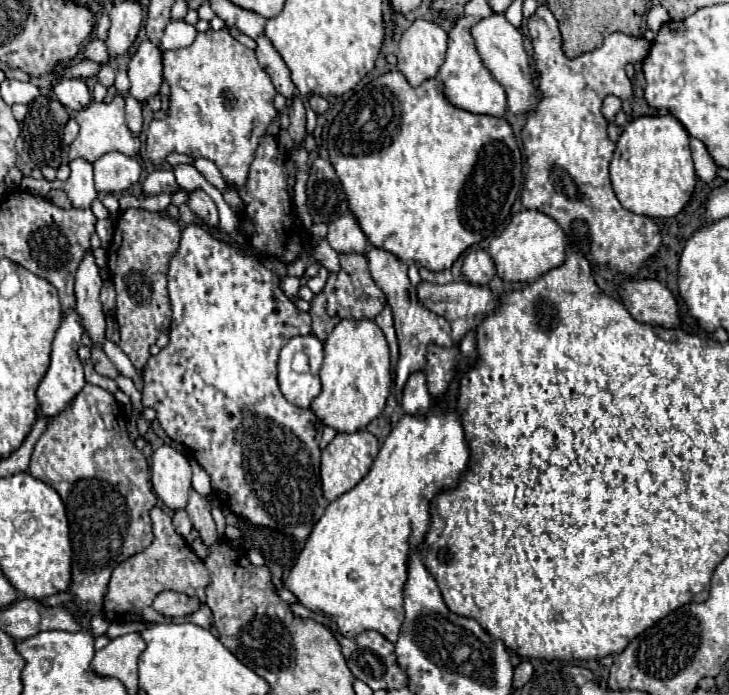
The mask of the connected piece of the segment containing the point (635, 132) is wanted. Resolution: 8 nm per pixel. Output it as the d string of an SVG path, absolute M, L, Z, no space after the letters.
M672 115L632 119L614 151L610 163L610 179L614 193L624 209L646 217L674 217L690 201L696 185L688 133Z

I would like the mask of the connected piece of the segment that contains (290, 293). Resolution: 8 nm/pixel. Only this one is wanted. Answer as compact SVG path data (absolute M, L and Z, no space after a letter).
M284 277L282 279L282 291L288 299L298 299L298 289L300 289L300 281L296 277Z

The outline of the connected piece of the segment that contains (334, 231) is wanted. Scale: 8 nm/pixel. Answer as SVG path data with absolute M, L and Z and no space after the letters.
M342 215L332 221L326 239L336 253L366 253L370 247L368 237L362 233L354 215Z

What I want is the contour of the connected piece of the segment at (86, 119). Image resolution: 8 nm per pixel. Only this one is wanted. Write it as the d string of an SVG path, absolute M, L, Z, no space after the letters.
M116 95L110 103L104 103L104 101L92 101L86 109L82 109L78 115L76 115L76 121L80 123L80 133L78 137L74 139L74 143L70 145L70 159L76 159L76 157L82 157L90 163L94 163L96 159L100 159L104 153L110 153L110 151L118 151L118 153L124 153L124 155L138 155L140 153L140 139L128 129L126 125L126 113L124 113L124 97Z

